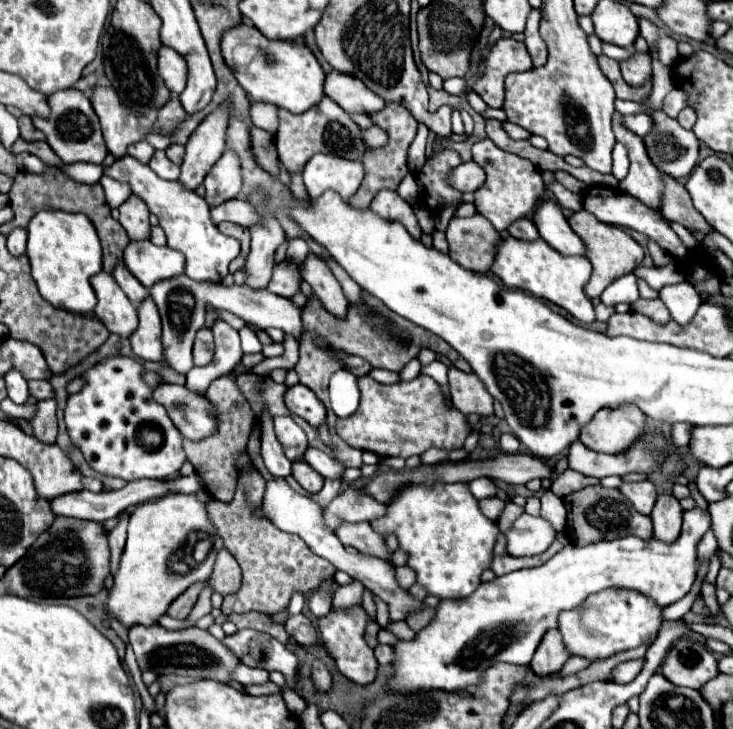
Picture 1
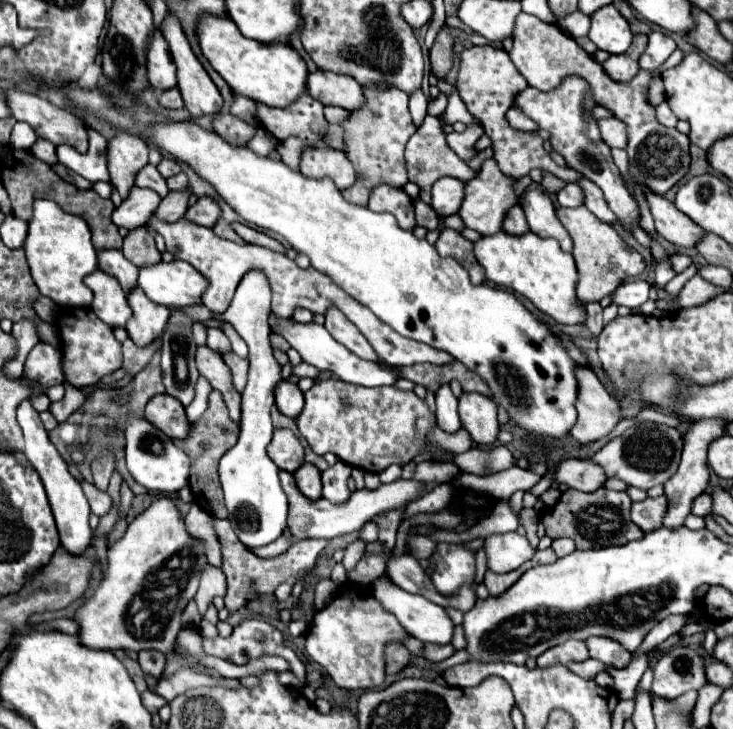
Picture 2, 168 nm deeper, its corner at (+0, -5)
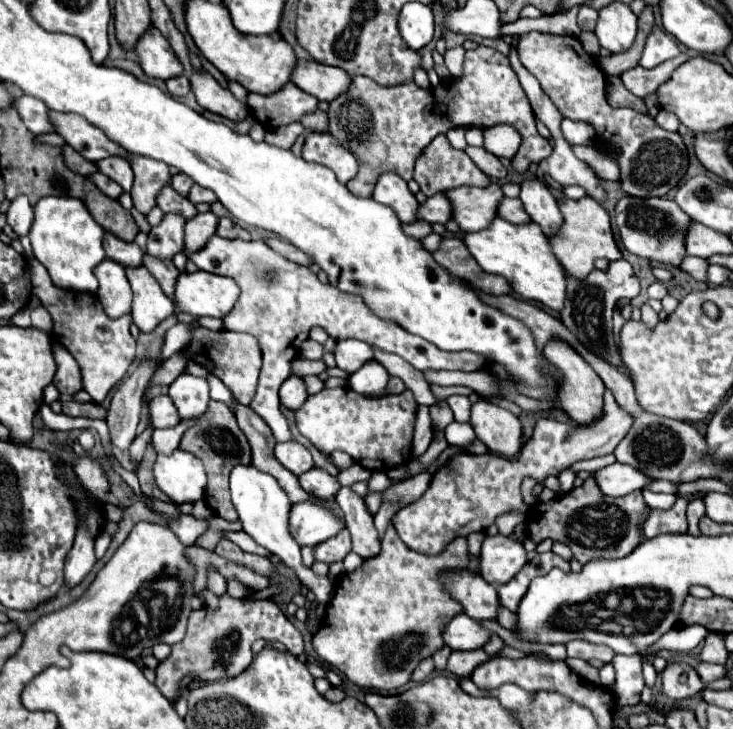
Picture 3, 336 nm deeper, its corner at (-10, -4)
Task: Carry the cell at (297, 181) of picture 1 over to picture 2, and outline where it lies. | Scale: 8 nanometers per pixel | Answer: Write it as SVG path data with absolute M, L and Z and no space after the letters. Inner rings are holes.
M287 138L285 142L279 142L277 152L281 156L281 160L293 170L299 172L299 162L301 162L301 154L303 154L303 144L297 138Z

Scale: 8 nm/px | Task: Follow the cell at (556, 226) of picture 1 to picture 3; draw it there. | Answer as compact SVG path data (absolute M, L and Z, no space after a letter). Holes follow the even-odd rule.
M523 179L519 199L523 201L525 211L531 217L531 221L535 221L545 235L555 235L561 229L563 225L561 211L549 187L543 181Z

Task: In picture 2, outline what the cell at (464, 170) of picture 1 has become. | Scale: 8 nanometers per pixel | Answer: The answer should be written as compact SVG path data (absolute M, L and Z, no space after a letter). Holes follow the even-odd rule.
M439 178L433 184L433 200L431 200L431 208L441 214L441 216L449 216L459 212L461 202L465 200L465 182L457 180L457 178Z

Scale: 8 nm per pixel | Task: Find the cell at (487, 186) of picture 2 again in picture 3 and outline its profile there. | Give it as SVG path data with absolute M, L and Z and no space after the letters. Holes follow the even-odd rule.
M491 183L485 189L455 187L445 191L445 197L451 203L451 219L461 231L481 231L493 221L503 193L497 183Z

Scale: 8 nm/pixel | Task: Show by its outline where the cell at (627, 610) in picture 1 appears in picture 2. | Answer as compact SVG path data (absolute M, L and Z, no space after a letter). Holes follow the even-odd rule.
M589 636L585 640L589 656L595 660L601 660L613 668L625 668L631 662L629 650L625 650L619 642L607 636Z

